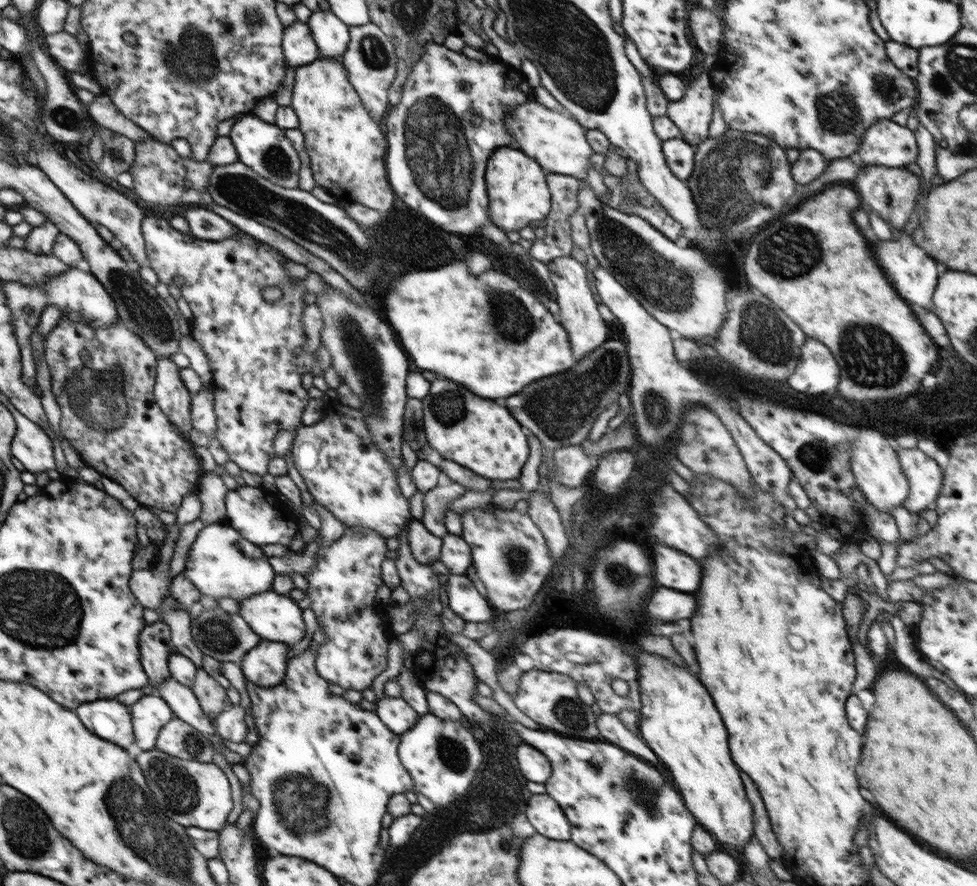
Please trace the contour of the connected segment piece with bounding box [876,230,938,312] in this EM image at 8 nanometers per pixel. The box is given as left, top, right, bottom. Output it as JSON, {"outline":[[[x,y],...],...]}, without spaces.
{"outline":[[[901,230],[896,231],[895,234],[894,240],[880,241],[876,244],[876,258],[882,270],[888,274],[888,280],[906,300],[920,304],[926,310],[936,312],[932,306],[932,294],[936,288],[936,280],[938,280],[938,264],[930,256],[926,256],[924,248],[920,248],[921,245],[915,245],[908,234],[904,234]]]}

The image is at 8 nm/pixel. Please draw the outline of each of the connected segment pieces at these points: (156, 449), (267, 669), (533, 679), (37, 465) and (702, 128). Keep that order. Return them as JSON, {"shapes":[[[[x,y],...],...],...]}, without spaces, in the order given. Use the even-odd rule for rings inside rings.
{"shapes":[[[[64,316],[43,344],[43,353],[51,372],[52,394],[62,411],[61,432],[86,466],[101,476],[116,480],[141,506],[154,506],[175,513],[184,496],[196,490],[201,462],[190,450],[190,444],[182,432],[170,422],[155,401],[157,356],[148,349],[147,342],[126,329],[120,318],[113,326],[98,329]],[[84,350],[90,353],[88,361],[80,357]]],[[[261,639],[260,644],[249,650],[242,659],[243,676],[262,688],[280,685],[286,675],[289,649],[290,646],[283,642]]],[[[532,669],[524,672],[520,677],[518,694],[514,698],[516,706],[536,720],[538,724],[552,728],[554,732],[568,736],[568,738],[598,738],[597,716],[591,706],[583,704],[577,694],[577,684],[574,678],[560,675],[554,672],[542,672],[540,669]]],[[[13,404],[9,409],[14,411],[15,423],[18,425],[12,443],[13,455],[22,462],[27,474],[36,475],[50,472],[55,475],[52,440],[42,427],[15,411]]],[[[700,74],[686,90],[680,100],[671,101],[667,115],[679,128],[681,138],[688,144],[699,145],[709,137],[709,126],[713,117],[712,79],[707,74]]]]}

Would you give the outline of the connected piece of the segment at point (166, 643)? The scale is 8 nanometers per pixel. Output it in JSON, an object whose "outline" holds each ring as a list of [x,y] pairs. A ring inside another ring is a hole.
{"outline":[[[162,620],[149,624],[140,636],[140,650],[150,685],[156,687],[166,681],[171,676],[168,661],[174,652],[170,627]]]}

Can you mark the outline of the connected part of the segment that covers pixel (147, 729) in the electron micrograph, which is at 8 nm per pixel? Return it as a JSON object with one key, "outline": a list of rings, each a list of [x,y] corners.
{"outline":[[[158,694],[143,696],[131,707],[136,746],[142,751],[155,749],[160,729],[175,718],[168,704]]]}

